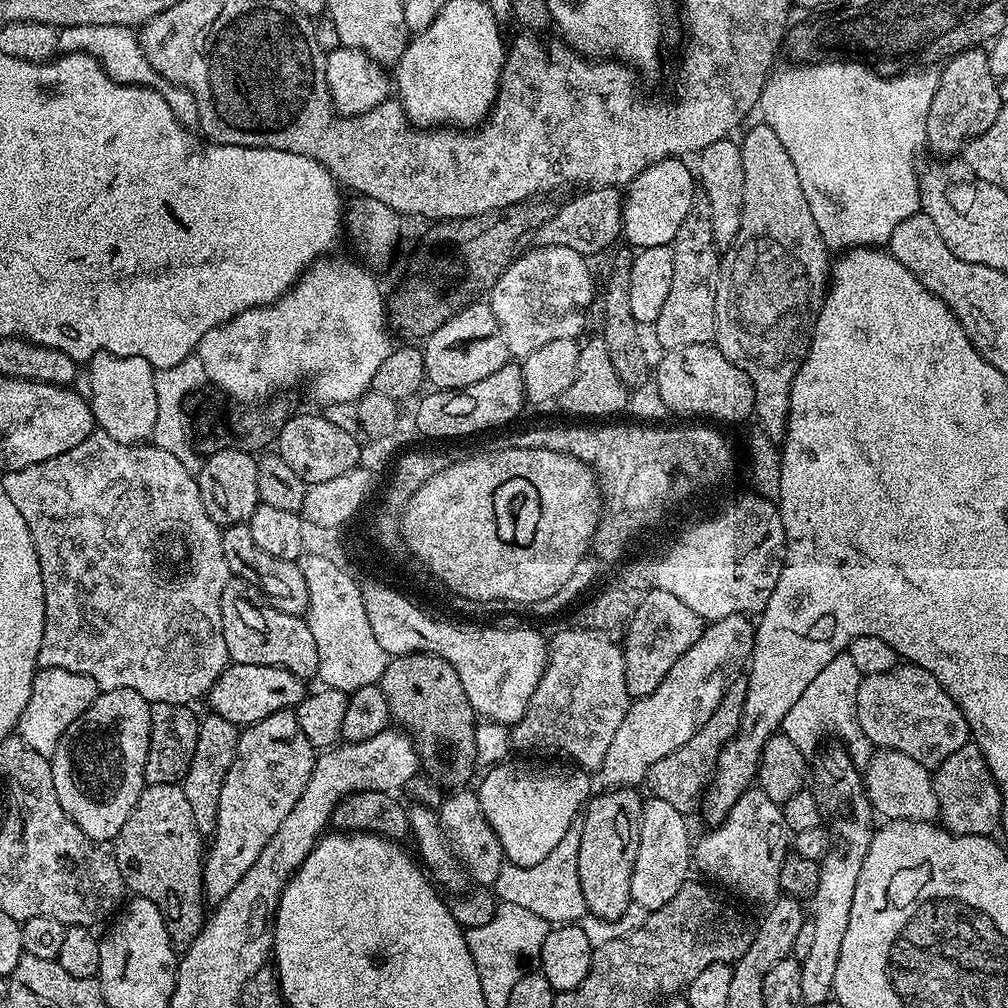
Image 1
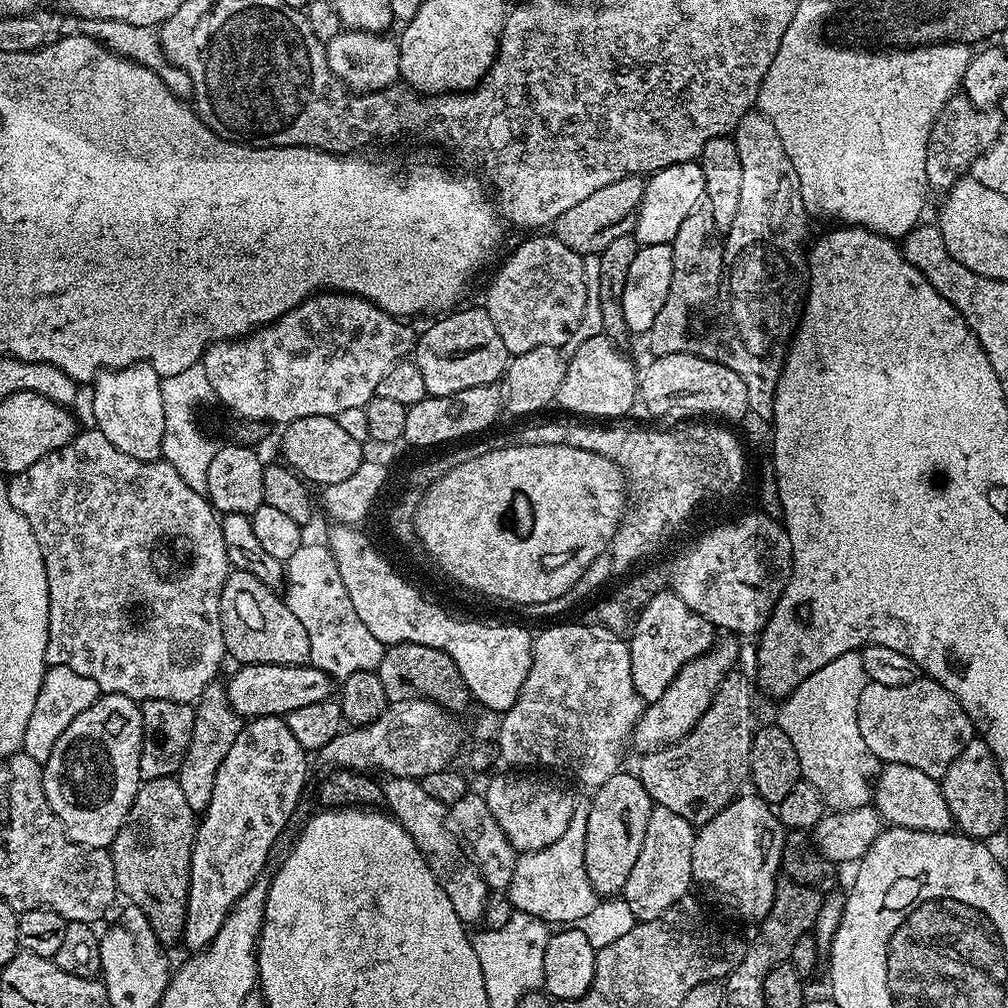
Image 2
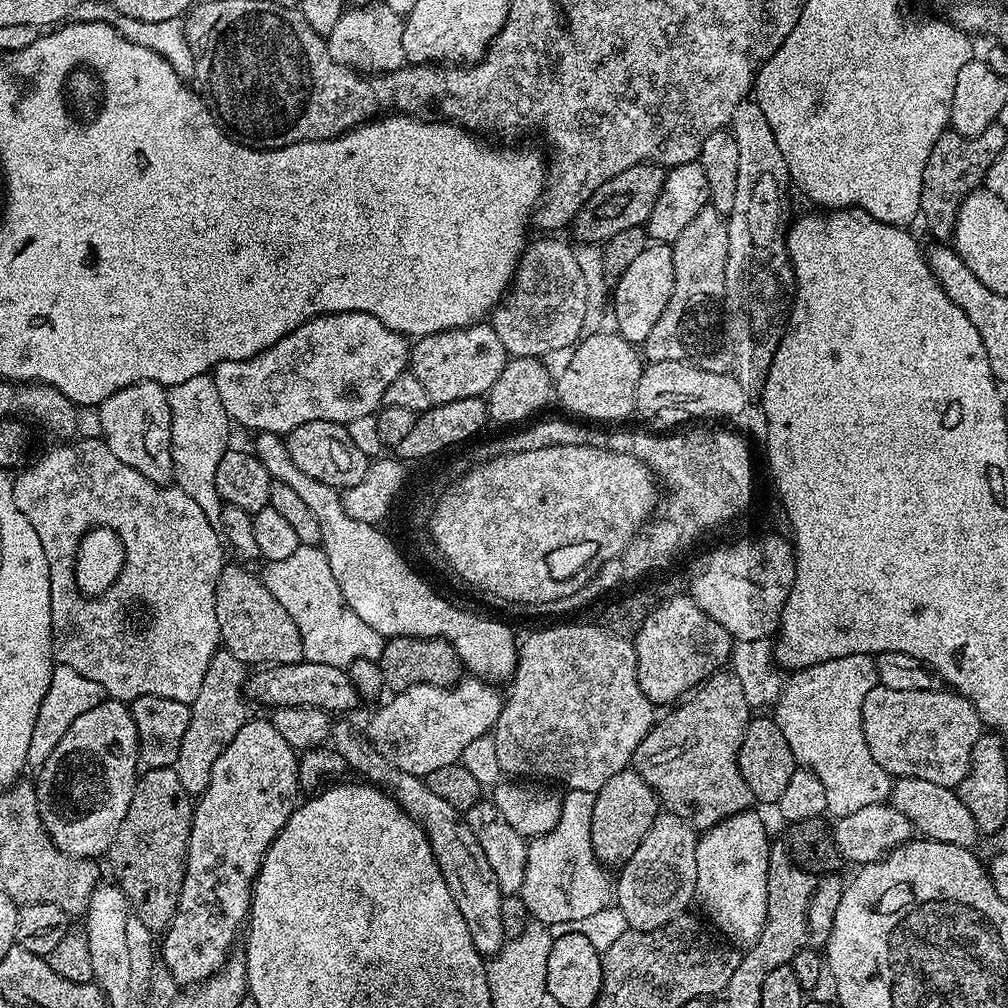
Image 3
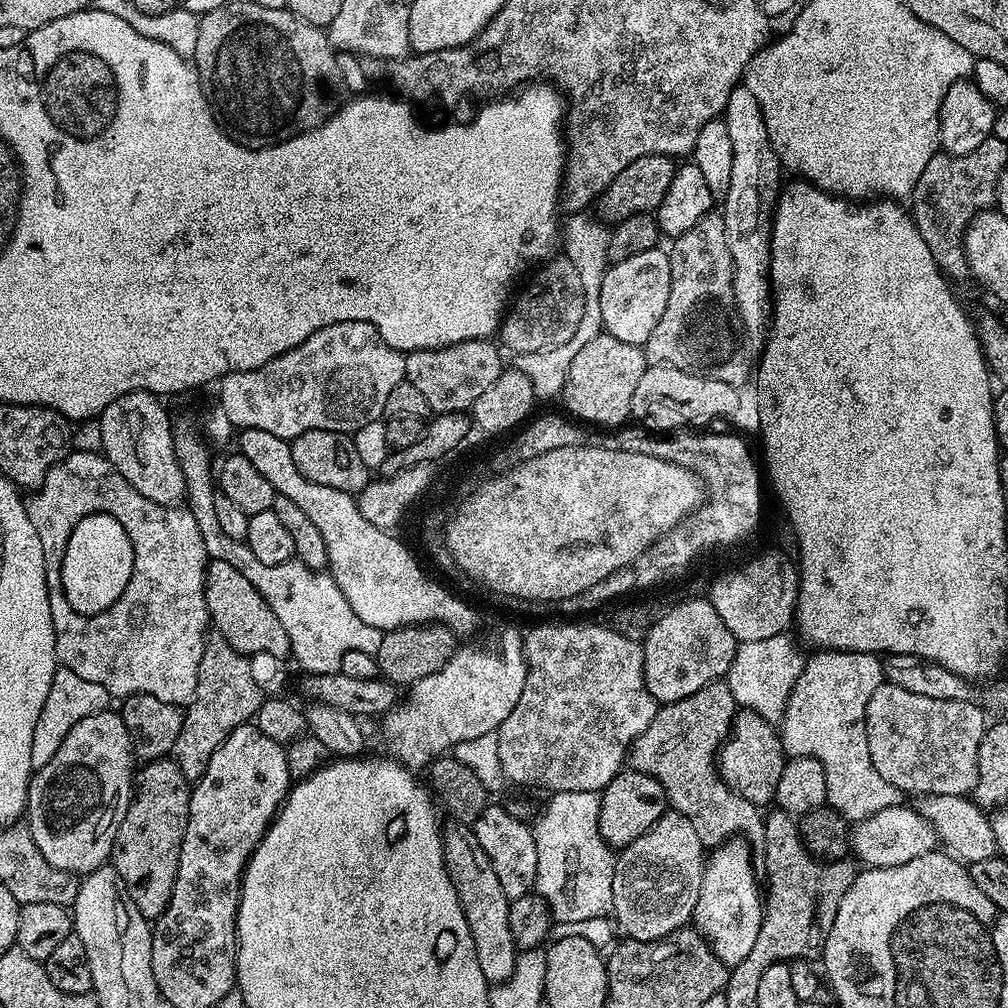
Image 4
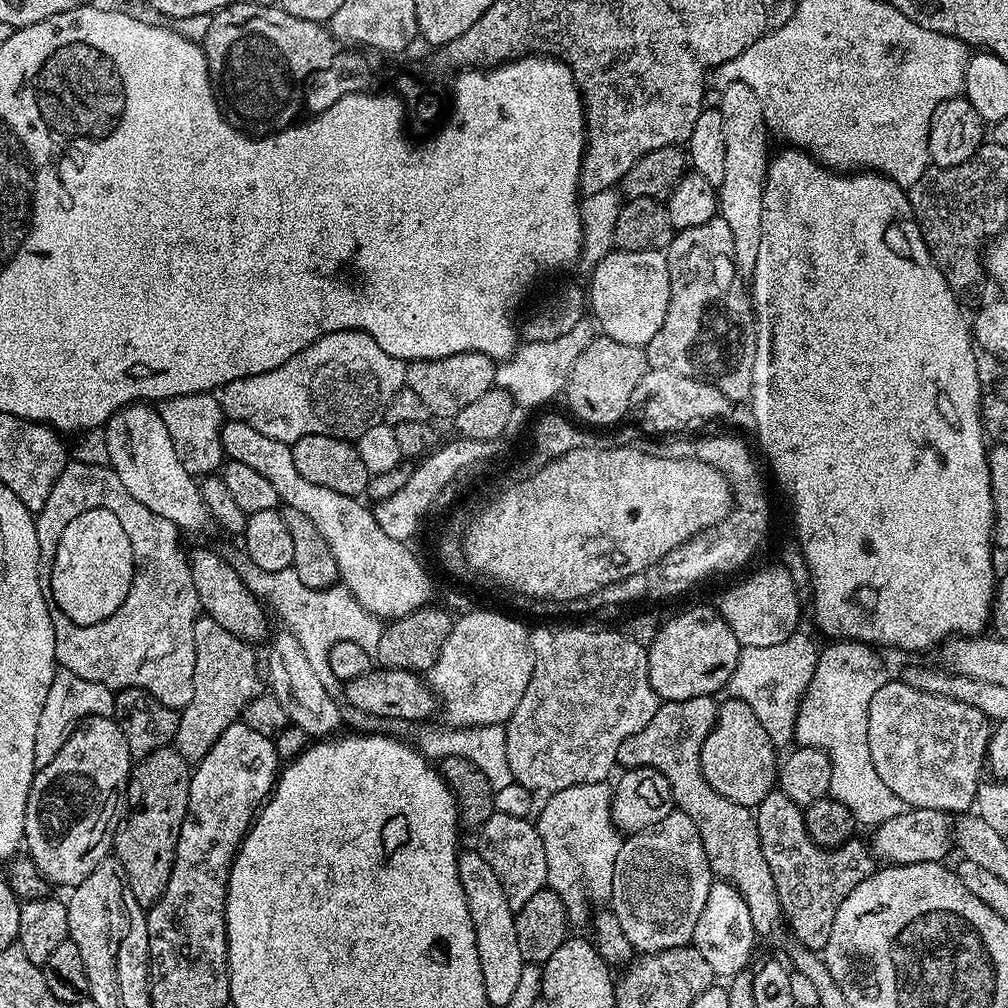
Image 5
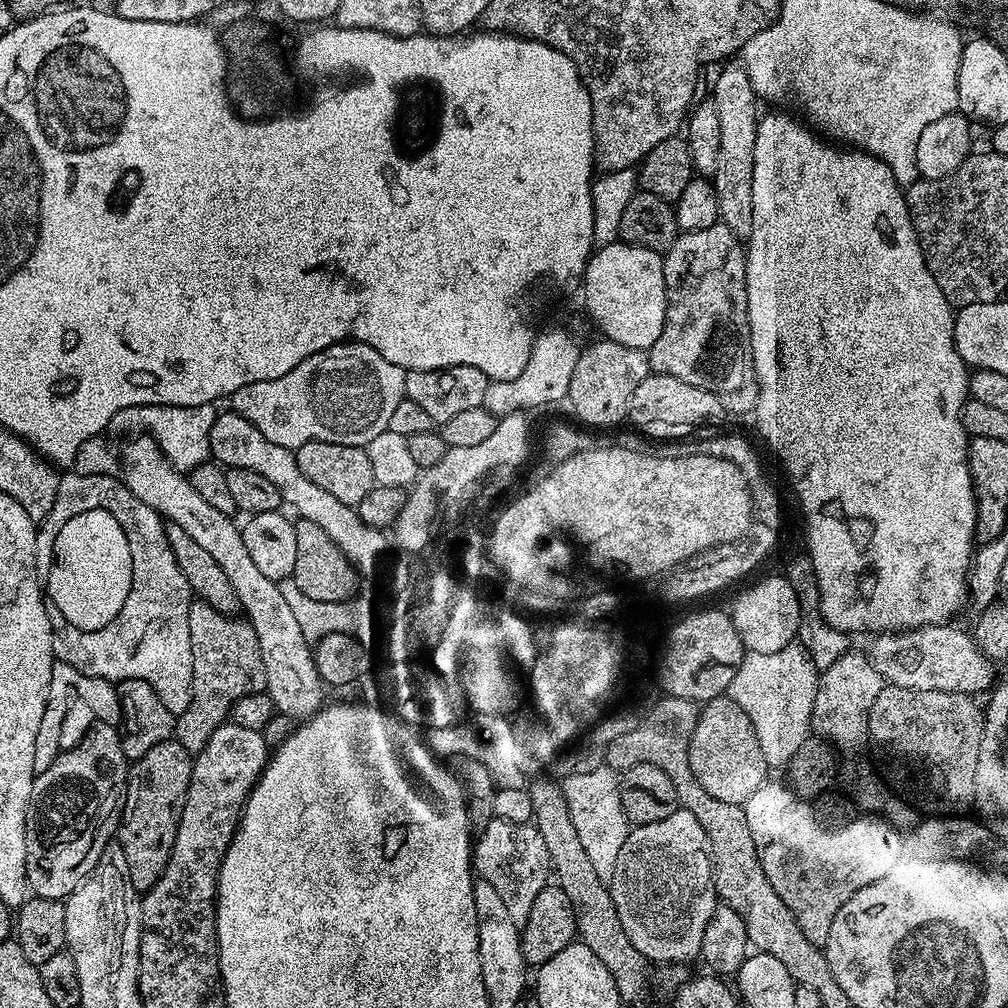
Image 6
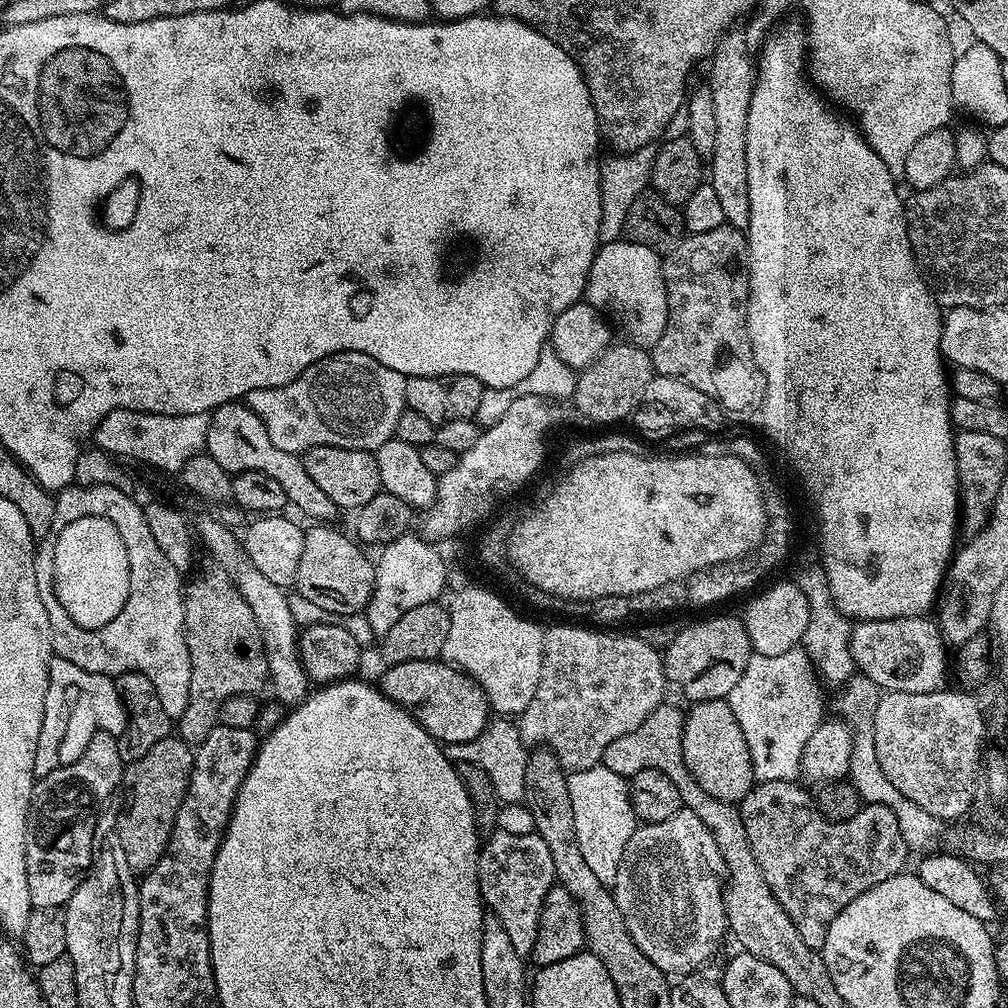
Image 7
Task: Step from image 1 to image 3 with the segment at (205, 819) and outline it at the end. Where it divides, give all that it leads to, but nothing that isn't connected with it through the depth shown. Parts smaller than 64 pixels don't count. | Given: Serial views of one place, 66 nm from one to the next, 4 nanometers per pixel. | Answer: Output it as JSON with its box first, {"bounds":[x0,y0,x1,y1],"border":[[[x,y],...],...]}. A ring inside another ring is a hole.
{"bounds":[174,650,250,798],"border":[[[217,650],[214,658],[210,658],[210,666],[206,666],[202,686],[191,705],[190,726],[186,726],[174,767],[189,796],[199,798],[206,786],[210,786],[210,770],[214,770],[218,754],[222,754],[222,750],[234,742],[234,734],[238,734],[238,730],[242,730],[242,726],[246,726],[250,719],[250,704],[246,699],[246,665],[234,658],[234,654]]]}

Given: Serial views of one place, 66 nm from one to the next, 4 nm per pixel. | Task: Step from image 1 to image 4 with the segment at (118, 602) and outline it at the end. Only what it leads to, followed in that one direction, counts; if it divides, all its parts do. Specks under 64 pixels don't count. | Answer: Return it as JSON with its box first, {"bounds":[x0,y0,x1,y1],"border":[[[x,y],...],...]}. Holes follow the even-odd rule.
{"bounds":[26,451,210,705],"border":[[[69,451],[48,471],[39,488],[26,500],[28,517],[30,522],[34,522],[34,530],[38,530],[38,538],[42,542],[57,661],[74,670],[78,678],[98,682],[98,686],[108,691],[109,697],[154,694],[162,698],[162,702],[187,705],[198,686],[198,662],[202,662],[204,641],[210,632],[204,597],[209,557],[202,533],[187,506],[169,506],[142,498],[142,494],[122,478],[107,456],[96,452]],[[92,514],[110,515],[122,526],[124,548],[112,547],[116,556],[122,556],[122,567],[100,568],[100,572],[64,572],[64,576],[60,576],[60,553],[68,544],[69,533],[77,526],[77,521]],[[96,586],[106,588],[108,594],[104,596],[108,602],[100,608],[78,608],[72,598],[80,600],[82,596],[86,600],[96,600],[96,596],[102,596],[96,594]]]}

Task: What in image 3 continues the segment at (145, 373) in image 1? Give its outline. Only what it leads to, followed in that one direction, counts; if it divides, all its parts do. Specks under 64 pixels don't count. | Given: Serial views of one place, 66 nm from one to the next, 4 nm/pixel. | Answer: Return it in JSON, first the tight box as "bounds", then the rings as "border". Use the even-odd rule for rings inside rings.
{"bounds":[98,380,172,485],"border":[[[143,380],[137,384],[131,384],[125,388],[119,388],[117,392],[110,394],[98,406],[100,412],[100,428],[104,443],[110,446],[110,450],[121,462],[126,462],[130,466],[156,484],[167,485],[172,477],[171,464],[171,414],[167,406],[167,394],[165,385],[153,380]]]}

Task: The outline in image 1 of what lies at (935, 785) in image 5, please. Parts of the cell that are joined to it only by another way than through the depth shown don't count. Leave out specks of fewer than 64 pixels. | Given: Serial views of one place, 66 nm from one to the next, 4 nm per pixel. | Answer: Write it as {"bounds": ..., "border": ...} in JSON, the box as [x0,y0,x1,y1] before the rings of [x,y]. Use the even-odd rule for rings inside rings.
{"bounds":[857,662,969,770],"border":[[[907,662],[888,673],[864,676],[857,694],[858,726],[877,748],[910,754],[914,762],[934,770],[954,750],[969,743],[968,723],[950,694],[925,668]]]}

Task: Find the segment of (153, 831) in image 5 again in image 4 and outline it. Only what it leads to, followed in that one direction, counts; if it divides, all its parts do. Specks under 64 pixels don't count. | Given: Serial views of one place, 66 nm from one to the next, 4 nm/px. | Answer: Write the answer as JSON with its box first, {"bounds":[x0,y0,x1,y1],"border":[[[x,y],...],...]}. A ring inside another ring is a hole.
{"bounds":[110,759,190,921],"border":[[[175,759],[149,760],[144,768],[135,773],[134,791],[132,801],[128,803],[126,814],[118,826],[118,834],[112,843],[110,857],[111,867],[118,870],[122,882],[128,891],[128,897],[138,906],[138,910],[148,921],[155,921],[170,902],[170,894],[174,890],[174,878],[178,874],[178,858],[182,838],[186,830],[186,822],[190,814],[190,781],[182,774],[182,770],[176,765]]]}

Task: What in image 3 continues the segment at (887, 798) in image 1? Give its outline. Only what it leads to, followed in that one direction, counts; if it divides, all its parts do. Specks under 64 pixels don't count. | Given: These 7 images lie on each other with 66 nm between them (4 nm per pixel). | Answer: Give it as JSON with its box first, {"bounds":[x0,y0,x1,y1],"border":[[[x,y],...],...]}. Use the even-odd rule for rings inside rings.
{"bounds":[890,777,978,848],"border":[[[899,777],[893,783],[890,803],[898,814],[904,814],[913,829],[925,840],[950,842],[954,846],[972,848],[975,845],[978,829],[970,810],[964,808],[959,791],[938,786],[938,782],[925,782],[923,778]]]}

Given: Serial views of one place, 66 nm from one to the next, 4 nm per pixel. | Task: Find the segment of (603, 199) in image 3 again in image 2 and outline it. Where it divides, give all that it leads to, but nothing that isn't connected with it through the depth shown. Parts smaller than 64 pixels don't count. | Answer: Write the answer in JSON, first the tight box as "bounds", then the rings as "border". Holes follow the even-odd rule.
{"bounds":[554,176,644,256],"border":[[[644,176],[622,178],[622,182],[614,182],[610,186],[602,186],[602,190],[594,190],[590,198],[578,202],[571,210],[566,210],[562,218],[558,218],[554,225],[554,235],[558,242],[570,246],[579,256],[596,256],[614,238],[629,235],[636,226],[636,211],[640,208],[644,193]]]}

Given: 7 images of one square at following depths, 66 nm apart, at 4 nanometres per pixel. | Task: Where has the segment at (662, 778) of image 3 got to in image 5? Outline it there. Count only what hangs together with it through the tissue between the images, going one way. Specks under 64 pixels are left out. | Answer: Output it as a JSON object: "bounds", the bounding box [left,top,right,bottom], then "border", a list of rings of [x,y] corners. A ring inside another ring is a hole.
{"bounds":[616,696,784,937],"border":[[[711,696],[666,700],[659,705],[654,718],[636,734],[630,734],[618,746],[616,763],[621,769],[653,768],[670,782],[672,803],[698,826],[702,846],[708,855],[713,877],[727,881],[736,888],[750,910],[757,937],[772,936],[784,924],[784,911],[778,902],[778,886],[774,886],[774,874],[766,866],[766,854],[762,854],[762,842],[758,838],[758,826],[753,809],[743,808],[730,798],[722,798],[702,774],[700,751],[706,734],[716,725],[718,704]]]}

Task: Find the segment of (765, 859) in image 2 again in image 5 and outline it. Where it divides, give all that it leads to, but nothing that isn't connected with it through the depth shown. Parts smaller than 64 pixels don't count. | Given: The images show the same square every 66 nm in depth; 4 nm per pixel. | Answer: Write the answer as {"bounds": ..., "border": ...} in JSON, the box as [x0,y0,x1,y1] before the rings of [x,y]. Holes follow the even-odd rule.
{"bounds":[692,880,758,978],"border":[[[721,880],[713,881],[709,897],[706,898],[705,909],[702,910],[702,915],[694,928],[692,941],[693,947],[709,963],[713,975],[734,978],[747,969],[745,966],[752,956],[758,937],[750,910],[747,909],[745,900],[740,897],[732,884]]]}

